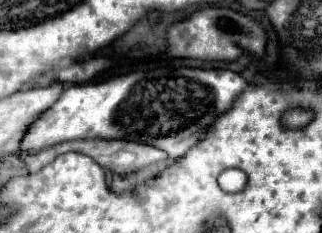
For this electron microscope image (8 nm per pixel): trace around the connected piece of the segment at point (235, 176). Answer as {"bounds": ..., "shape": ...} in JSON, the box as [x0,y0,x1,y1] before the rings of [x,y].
{"bounds":[218,169,248,193],"shape":[[[226,169],[226,173],[218,177],[218,183],[220,183],[222,191],[226,191],[226,193],[238,193],[238,191],[242,191],[244,185],[246,185],[246,181],[248,181],[248,177],[240,169]]]}

